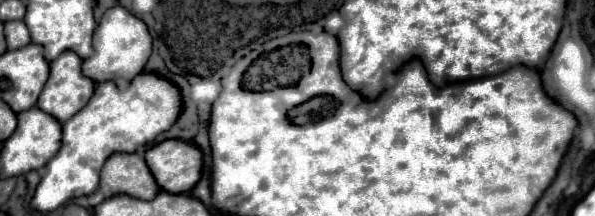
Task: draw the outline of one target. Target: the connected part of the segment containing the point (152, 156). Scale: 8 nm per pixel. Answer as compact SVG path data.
M164 140L146 150L146 164L156 184L170 194L184 194L194 188L202 172L202 152L182 140Z

